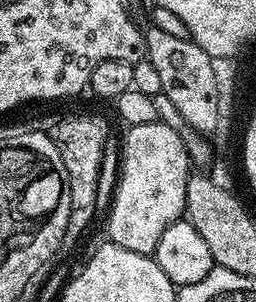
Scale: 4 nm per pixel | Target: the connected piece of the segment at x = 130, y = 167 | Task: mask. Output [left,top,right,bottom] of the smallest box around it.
[106,121,193,256]

